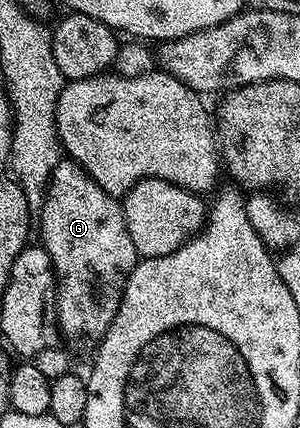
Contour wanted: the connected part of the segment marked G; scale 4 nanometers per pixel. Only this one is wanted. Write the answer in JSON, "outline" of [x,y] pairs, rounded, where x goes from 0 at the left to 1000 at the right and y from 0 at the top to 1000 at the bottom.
{"outline":[[[213,367],[153,437],[133,509],[133,568],[180,621],[190,762],[233,792],[337,794],[400,722],[427,647],[467,610],[427,554],[407,477],[333,442],[270,386]]]}

